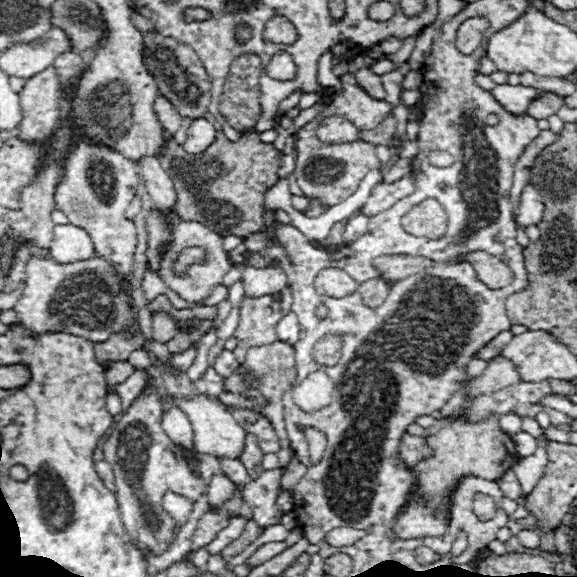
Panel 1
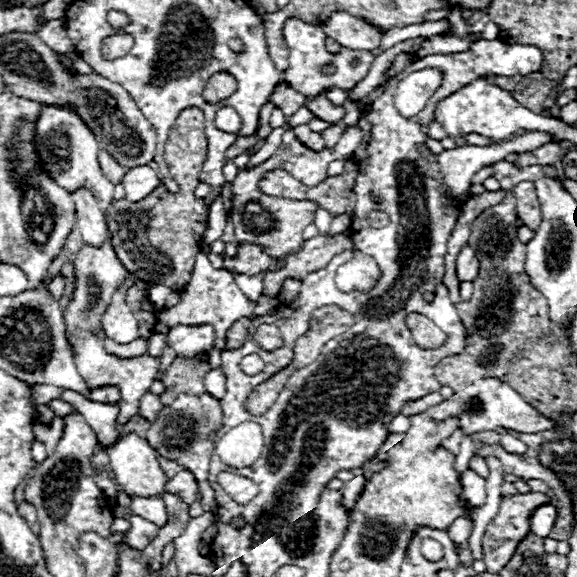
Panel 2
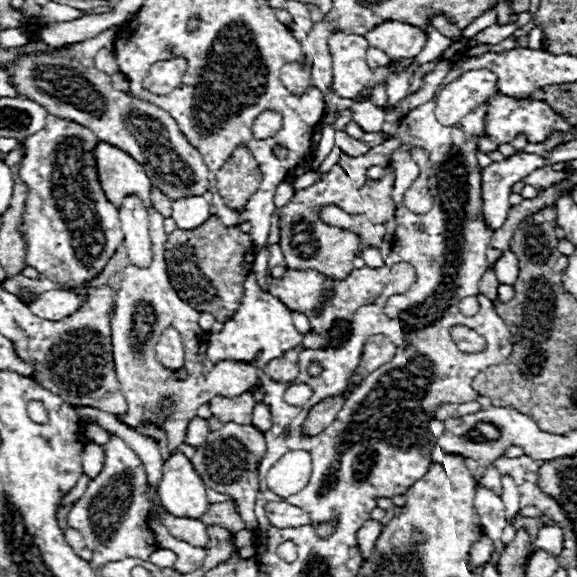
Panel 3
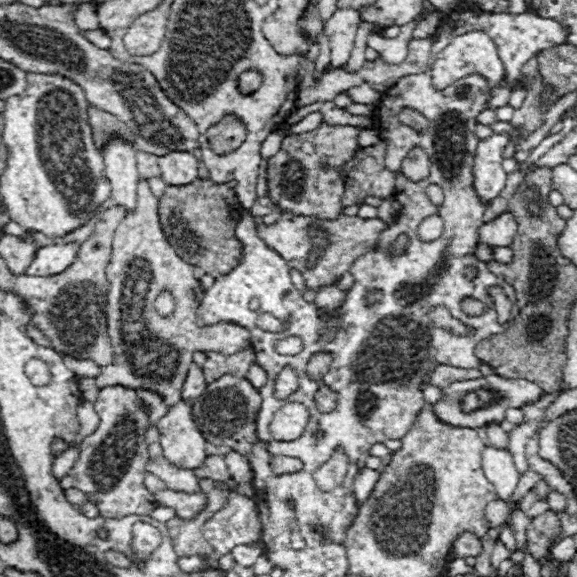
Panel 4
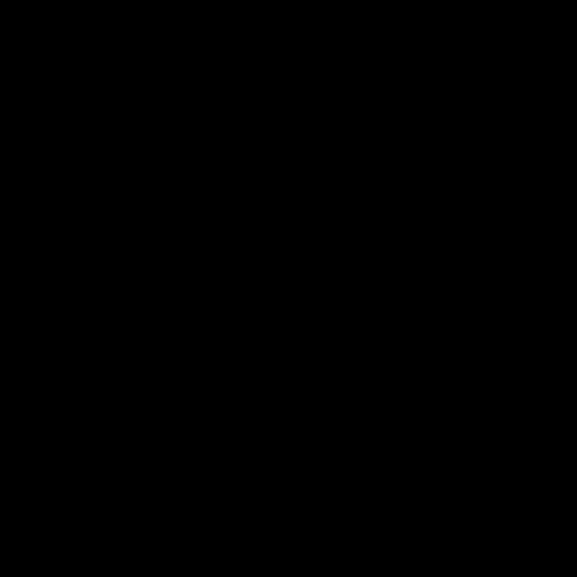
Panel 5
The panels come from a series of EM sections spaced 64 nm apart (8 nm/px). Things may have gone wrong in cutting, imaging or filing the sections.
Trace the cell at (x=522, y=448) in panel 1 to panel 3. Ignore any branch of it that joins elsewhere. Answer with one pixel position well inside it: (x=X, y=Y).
(x=488, y=506)

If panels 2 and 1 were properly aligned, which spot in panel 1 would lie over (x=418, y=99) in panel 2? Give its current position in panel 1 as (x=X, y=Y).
(x=474, y=38)

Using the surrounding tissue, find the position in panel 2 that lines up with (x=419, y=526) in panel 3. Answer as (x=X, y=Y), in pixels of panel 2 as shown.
(x=396, y=479)

